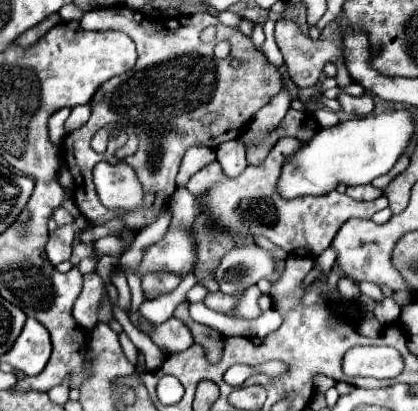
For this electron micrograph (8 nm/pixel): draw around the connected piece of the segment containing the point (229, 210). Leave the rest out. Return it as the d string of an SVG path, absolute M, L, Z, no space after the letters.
M281 137L277 145L271 149L267 159L261 165L249 165L237 177L227 177L217 161L205 165L201 171L197 171L189 183L185 185L191 195L195 195L201 205L203 213L207 213L209 221L213 225L223 227L229 233L237 233L243 237L267 237L275 245L283 247L289 255L295 257L319 257L337 235L339 227L351 219L371 219L373 213L387 207L387 197L379 197L373 201L355 201L347 195L341 195L337 191L319 195L319 197L297 197L293 201L287 201L277 191L277 181L281 175L281 167L287 157L297 153L305 141L299 141L295 137Z

